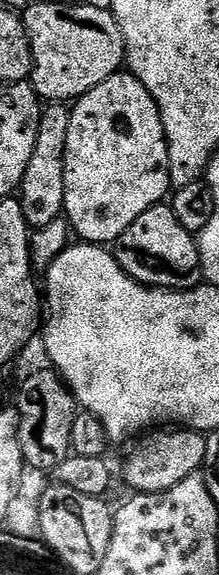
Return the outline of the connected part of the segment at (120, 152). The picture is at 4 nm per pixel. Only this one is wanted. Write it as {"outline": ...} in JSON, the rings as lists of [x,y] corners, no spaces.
{"outline":[[[128,71],[116,72],[95,90],[83,94],[71,108],[71,127],[67,130],[65,151],[65,211],[72,231],[82,241],[112,245],[147,210],[170,195],[169,155],[161,111],[151,94]]]}

